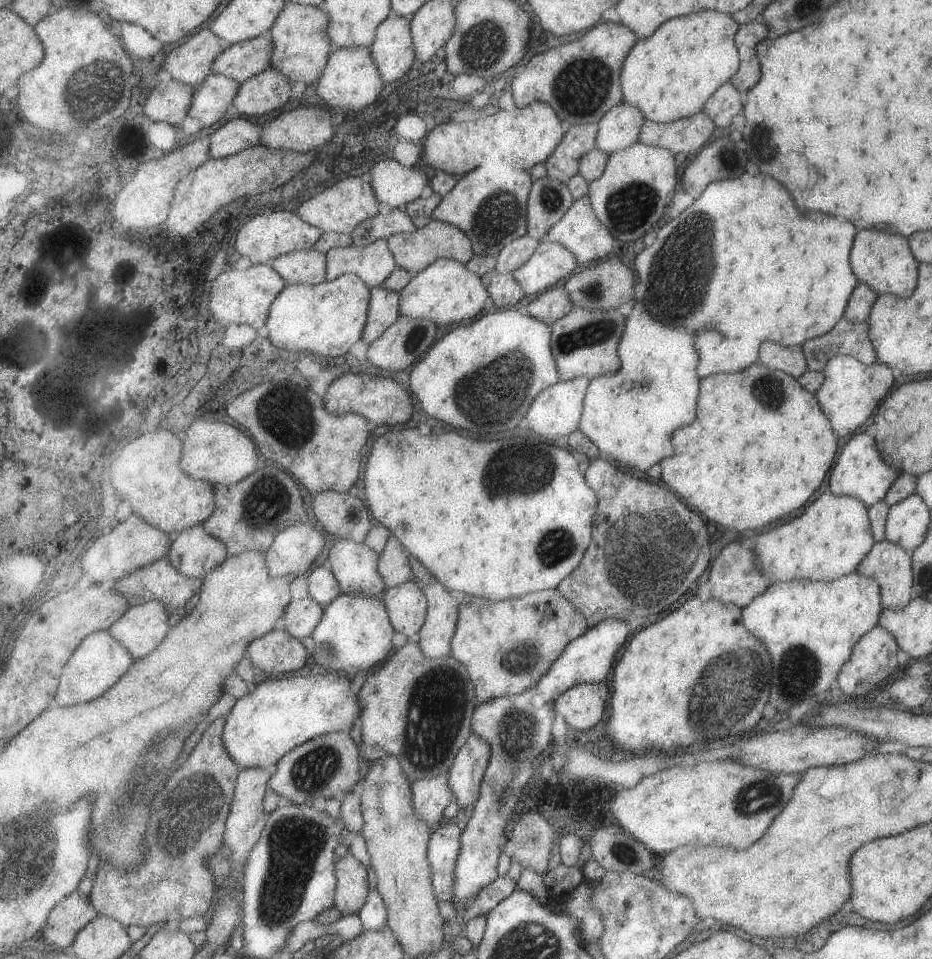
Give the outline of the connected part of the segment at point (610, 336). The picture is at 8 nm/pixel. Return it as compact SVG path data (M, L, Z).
M584 307L575 309L553 324L553 353L561 370L562 381L616 374L620 370L618 350L625 332L626 318L618 309L591 311Z

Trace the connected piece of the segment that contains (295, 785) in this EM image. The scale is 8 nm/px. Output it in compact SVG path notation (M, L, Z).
M350 731L317 736L301 744L281 760L270 786L284 796L285 801L298 804L311 803L320 796L327 800L343 798L350 791L361 789L360 770L363 759L361 746Z

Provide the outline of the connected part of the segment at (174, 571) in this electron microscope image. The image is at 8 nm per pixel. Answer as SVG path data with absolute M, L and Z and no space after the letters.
M165 556L162 558L162 560L145 566L144 568L133 572L131 575L117 581L115 583L115 590L124 596L127 596L132 606L143 605L149 603L150 601L160 601L161 603L164 603L171 612L171 623L174 627L177 627L178 624L182 622L182 614L187 614L186 604L188 604L188 602L190 602L190 600L192 600L196 594L202 593L203 586L204 579L186 576L174 566L173 560L169 556Z

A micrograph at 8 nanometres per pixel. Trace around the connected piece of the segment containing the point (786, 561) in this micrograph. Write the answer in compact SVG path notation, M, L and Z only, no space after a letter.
M827 491L810 503L804 514L798 516L798 520L792 520L790 524L782 524L774 530L760 534L751 547L757 569L772 584L800 579L830 582L841 576L848 576L856 572L857 566L870 552L874 543L867 506L856 497L836 496Z

